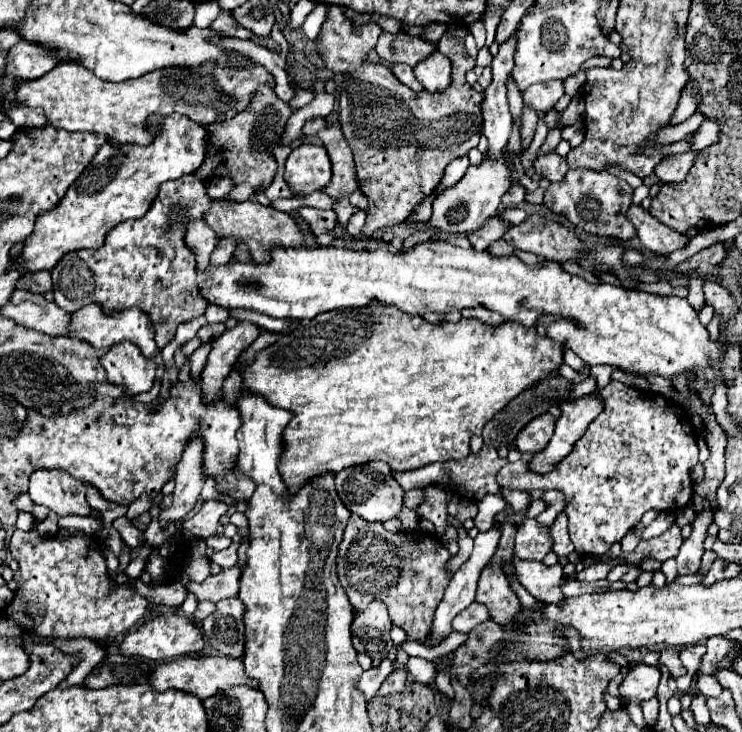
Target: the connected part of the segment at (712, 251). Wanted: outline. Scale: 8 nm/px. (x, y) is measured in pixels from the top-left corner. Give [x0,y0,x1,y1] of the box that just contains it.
[678,242,726,276]

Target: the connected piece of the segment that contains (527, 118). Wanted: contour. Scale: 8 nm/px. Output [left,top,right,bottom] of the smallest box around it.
[522,108,538,150]

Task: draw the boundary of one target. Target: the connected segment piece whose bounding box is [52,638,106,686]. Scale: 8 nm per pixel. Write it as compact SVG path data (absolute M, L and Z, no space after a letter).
M75 638L74 640L54 640L52 644L65 654L75 655L80 658L80 662L72 668L72 674L60 684L60 686L74 686L82 684L86 674L104 658L106 650L96 648L94 642L88 638Z

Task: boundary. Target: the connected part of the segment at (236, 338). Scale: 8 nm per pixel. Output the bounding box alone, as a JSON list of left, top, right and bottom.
[202,322,260,402]

